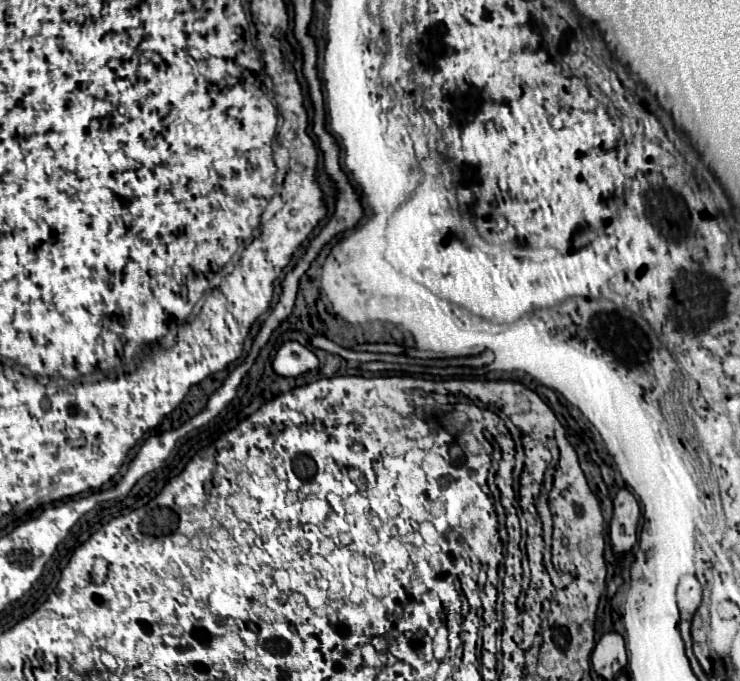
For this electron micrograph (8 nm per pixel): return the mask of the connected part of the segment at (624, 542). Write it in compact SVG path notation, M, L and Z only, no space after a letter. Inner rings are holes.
M620 489L614 497L614 515L610 521L612 547L618 553L632 549L636 543L636 529L640 519L640 507L628 489Z

